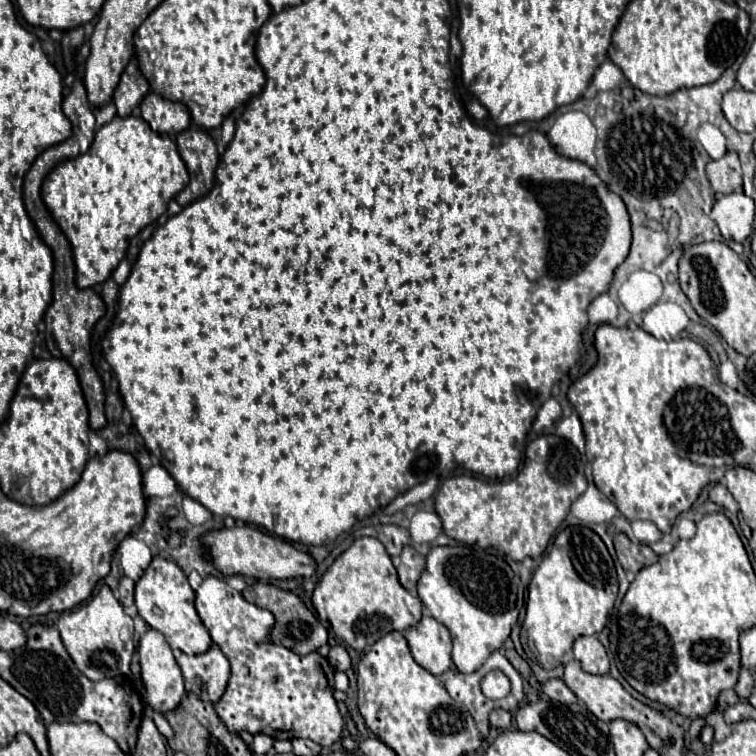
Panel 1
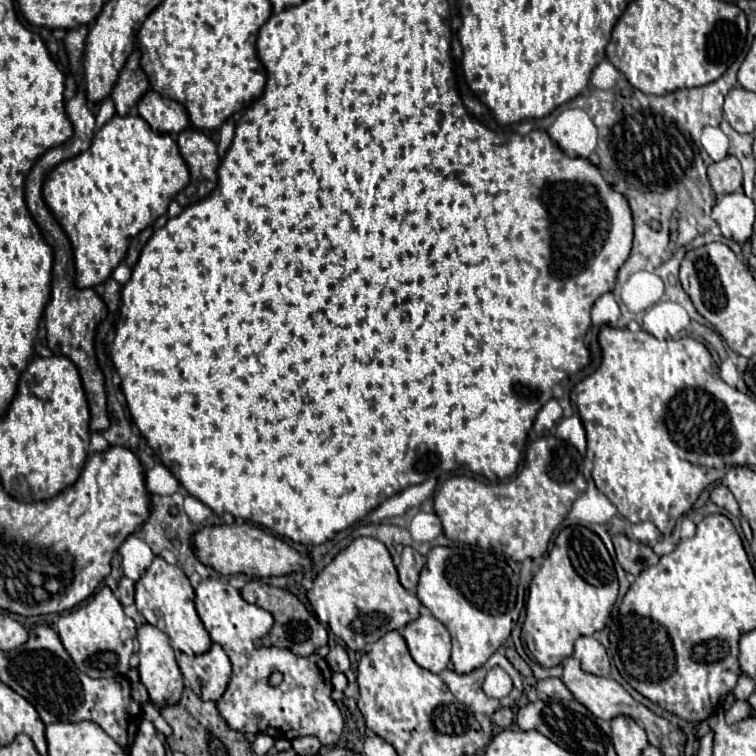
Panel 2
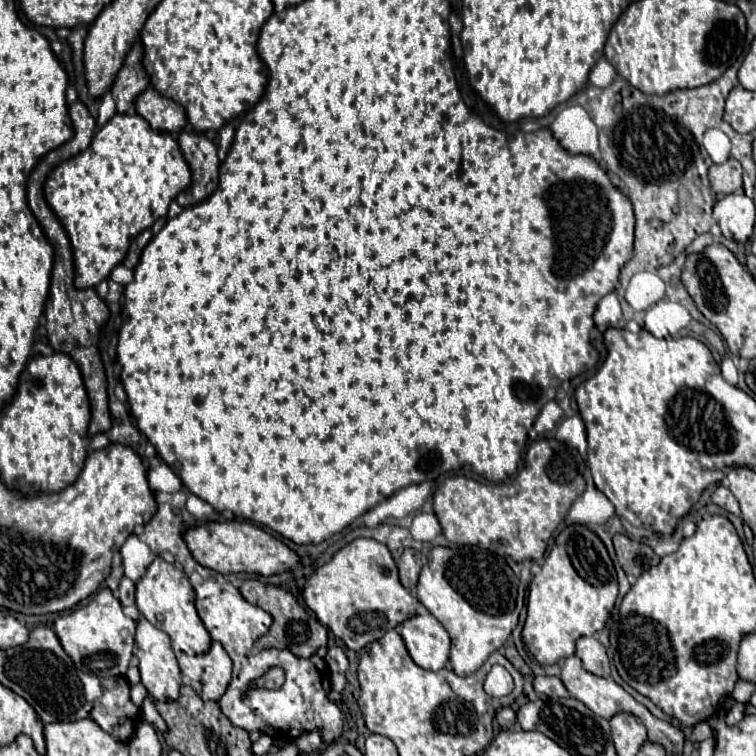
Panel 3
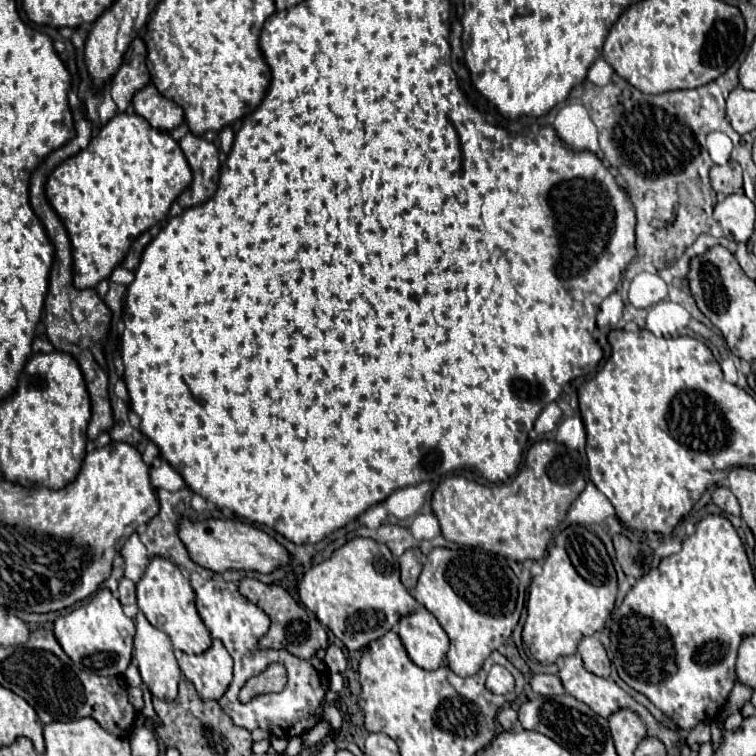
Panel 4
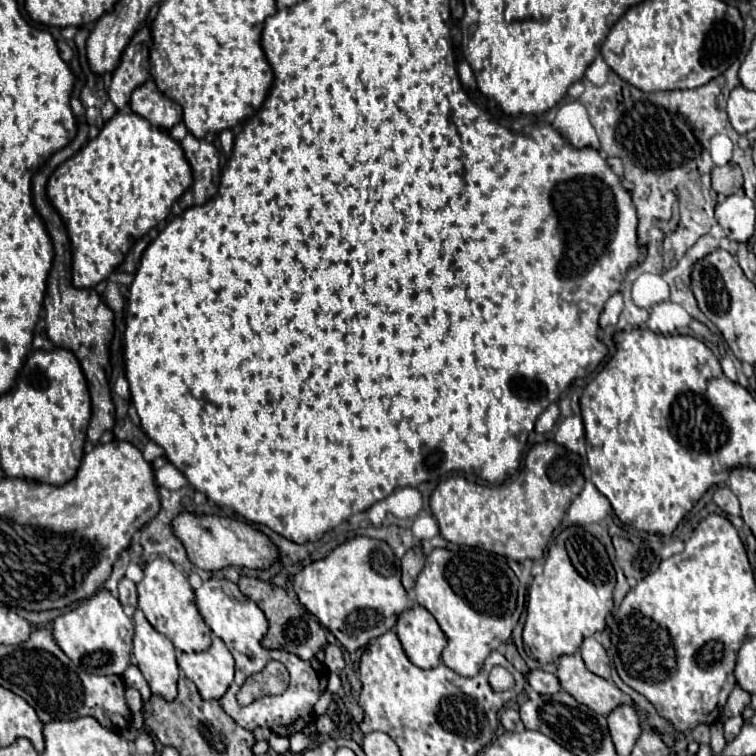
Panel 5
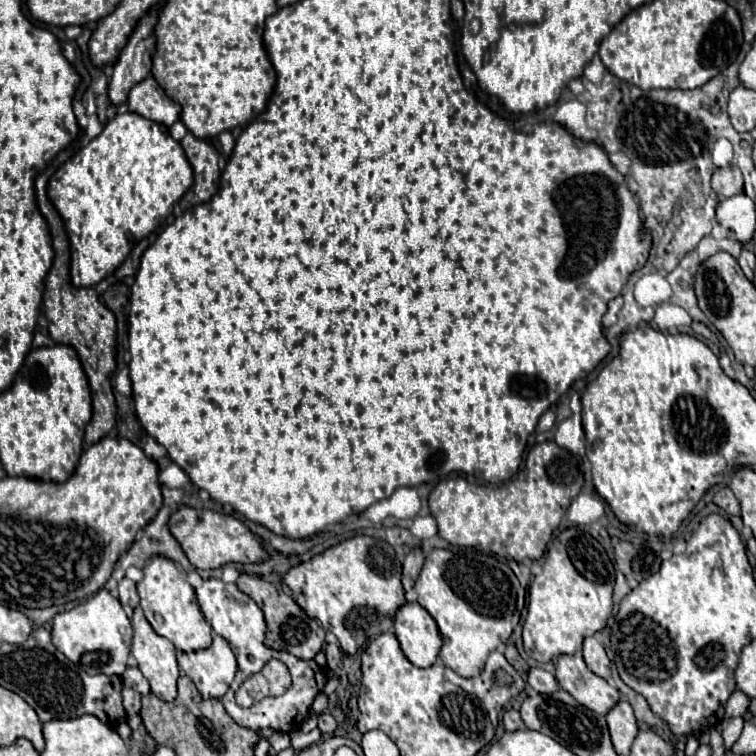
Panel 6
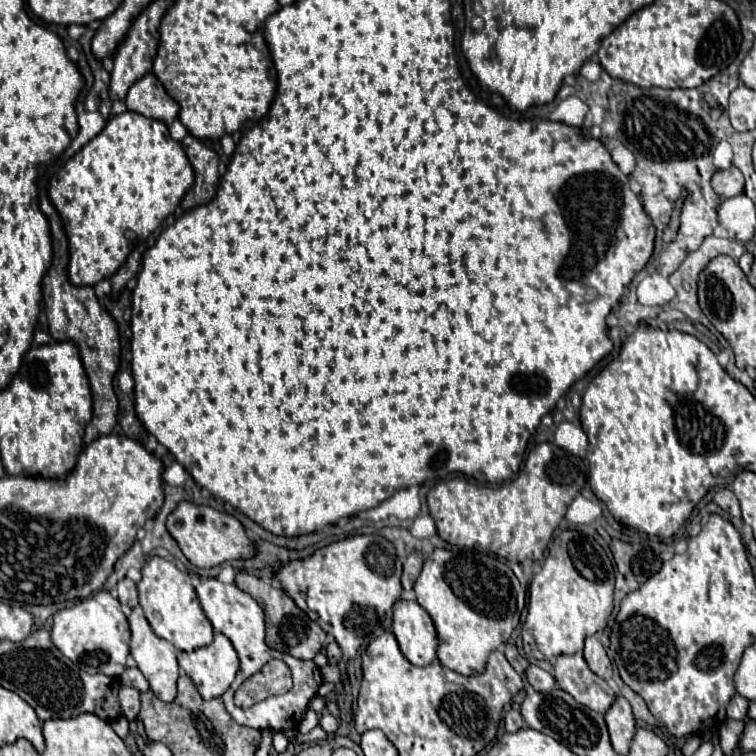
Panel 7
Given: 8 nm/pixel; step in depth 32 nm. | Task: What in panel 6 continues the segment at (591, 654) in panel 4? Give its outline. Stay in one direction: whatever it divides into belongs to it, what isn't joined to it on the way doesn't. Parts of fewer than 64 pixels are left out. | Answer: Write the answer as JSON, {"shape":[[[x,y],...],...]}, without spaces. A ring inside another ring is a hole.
{"shape":[[[590,636],[590,638],[584,640],[584,644],[582,644],[582,654],[584,654],[586,666],[588,666],[594,674],[598,674],[598,676],[604,678],[604,680],[610,680],[610,660],[608,660],[608,656],[606,656],[604,646],[602,646],[594,636]]]}

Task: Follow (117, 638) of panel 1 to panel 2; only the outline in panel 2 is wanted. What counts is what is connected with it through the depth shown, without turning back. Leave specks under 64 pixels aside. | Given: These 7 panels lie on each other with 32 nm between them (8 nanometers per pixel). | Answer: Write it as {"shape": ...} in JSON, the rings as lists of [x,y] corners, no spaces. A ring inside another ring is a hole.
{"shape":[[[102,586],[102,590],[96,592],[86,604],[62,614],[56,622],[56,630],[76,668],[86,676],[112,678],[118,674],[128,674],[134,652],[136,626],[134,620],[124,614],[122,604],[114,598],[108,586]]]}

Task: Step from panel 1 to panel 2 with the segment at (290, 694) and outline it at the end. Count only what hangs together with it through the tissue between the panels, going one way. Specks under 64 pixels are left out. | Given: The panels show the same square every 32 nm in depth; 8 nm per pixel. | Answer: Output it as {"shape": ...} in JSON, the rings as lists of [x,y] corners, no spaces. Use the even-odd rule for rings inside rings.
{"shape":[[[206,578],[200,582],[200,586],[196,588],[196,610],[200,620],[204,622],[210,638],[222,646],[222,650],[226,652],[226,656],[232,662],[232,678],[230,684],[224,692],[224,696],[216,702],[220,716],[226,720],[226,724],[232,730],[240,730],[240,732],[264,732],[272,738],[298,738],[298,736],[316,736],[324,746],[332,746],[338,742],[340,734],[342,734],[342,714],[338,710],[338,706],[332,700],[332,682],[326,676],[326,662],[324,658],[320,658],[318,654],[312,656],[296,656],[292,652],[288,652],[288,648],[266,648],[266,646],[258,646],[258,640],[262,640],[272,624],[274,618],[270,612],[262,610],[256,604],[248,604],[240,592],[236,588],[232,588],[228,582],[218,580],[218,578]],[[274,672],[282,672],[282,682],[278,686],[270,686],[268,678]]]}

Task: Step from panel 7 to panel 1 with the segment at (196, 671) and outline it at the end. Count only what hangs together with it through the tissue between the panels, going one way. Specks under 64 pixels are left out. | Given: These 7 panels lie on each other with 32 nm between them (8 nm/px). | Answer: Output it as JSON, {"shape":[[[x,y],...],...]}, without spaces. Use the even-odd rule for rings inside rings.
{"shape":[[[212,644],[208,652],[198,656],[188,656],[180,650],[174,652],[178,666],[182,668],[186,690],[194,692],[200,700],[216,704],[226,690],[230,678],[230,664],[222,650]]]}

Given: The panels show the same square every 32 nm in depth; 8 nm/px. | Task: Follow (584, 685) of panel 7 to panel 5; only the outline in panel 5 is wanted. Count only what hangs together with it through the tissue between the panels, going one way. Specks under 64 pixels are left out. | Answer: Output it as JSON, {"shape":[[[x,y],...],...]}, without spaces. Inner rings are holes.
{"shape":[[[578,652],[572,656],[562,656],[558,660],[556,676],[570,696],[574,696],[600,716],[608,716],[620,704],[634,706],[634,700],[624,694],[614,682],[592,674],[584,666],[584,660]]]}

